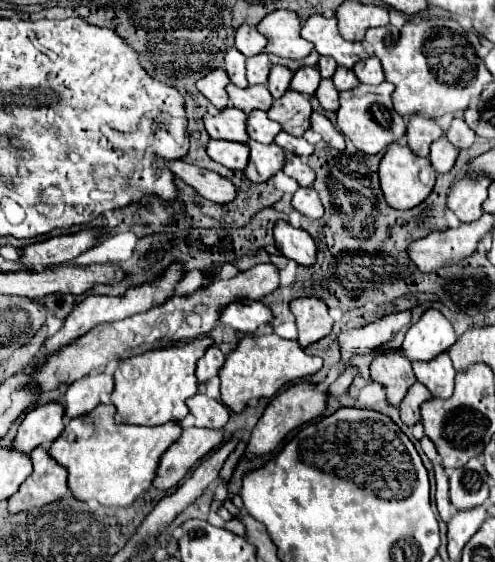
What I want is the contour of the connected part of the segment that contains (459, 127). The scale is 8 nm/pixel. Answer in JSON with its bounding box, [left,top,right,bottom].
[446,117,476,149]

